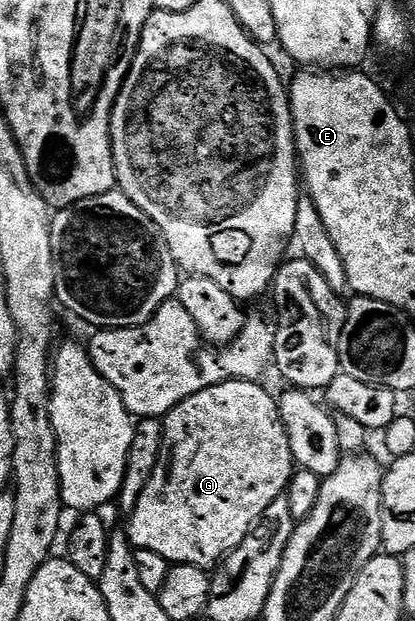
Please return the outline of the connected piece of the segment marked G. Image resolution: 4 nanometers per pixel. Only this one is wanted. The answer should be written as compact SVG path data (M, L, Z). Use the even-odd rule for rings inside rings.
M230 379L224 383L213 385L201 393L193 393L193 397L181 401L168 415L162 416L161 422L163 444L155 466L153 489L141 492L135 506L130 508L131 520L128 521L127 528L125 528L127 540L131 542L132 548L153 549L153 553L161 553L161 557L165 557L167 562L172 565L188 563L204 569L214 568L223 556L229 554L237 545L241 545L241 541L245 541L245 537L251 533L251 528L263 518L265 509L269 509L269 505L273 505L273 501L286 492L287 484L291 482L291 476L296 470L297 464L291 452L287 430L279 416L276 396L267 391L262 382L249 379Z

